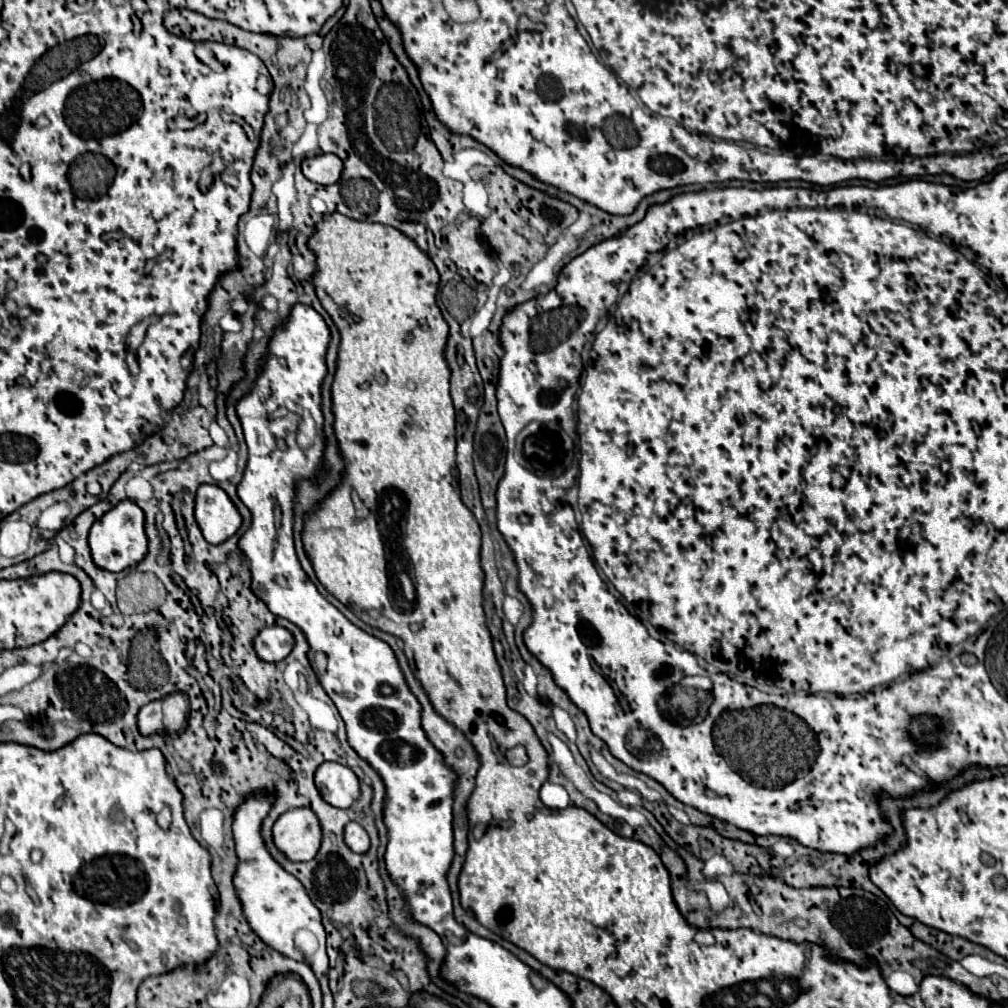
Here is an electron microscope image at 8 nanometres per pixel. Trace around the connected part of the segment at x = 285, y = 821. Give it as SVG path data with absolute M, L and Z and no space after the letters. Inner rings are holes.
M290 809L274 825L274 843L292 861L312 861L320 851L322 829L312 809Z

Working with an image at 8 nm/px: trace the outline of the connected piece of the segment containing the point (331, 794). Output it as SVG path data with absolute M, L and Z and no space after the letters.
M322 763L316 771L316 785L322 797L340 809L348 809L360 799L360 779L340 763Z

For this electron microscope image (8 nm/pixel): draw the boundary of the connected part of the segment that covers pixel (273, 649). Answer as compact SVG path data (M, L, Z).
M266 627L254 639L254 647L260 659L268 663L278 663L290 655L294 649L294 635L284 627Z

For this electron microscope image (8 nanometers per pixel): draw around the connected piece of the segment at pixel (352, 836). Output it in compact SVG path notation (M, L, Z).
M348 823L346 825L344 841L354 853L366 853L370 849L370 837L360 823Z

